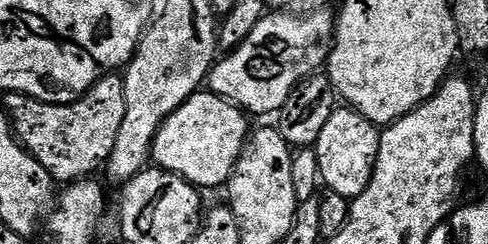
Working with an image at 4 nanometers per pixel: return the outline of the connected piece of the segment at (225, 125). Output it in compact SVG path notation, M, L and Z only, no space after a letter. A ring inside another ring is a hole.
M212 92L195 93L175 113L167 116L159 128L153 141L152 161L160 169L177 174L198 188L224 187L233 177L233 169L249 139L248 120L246 111L234 102Z

